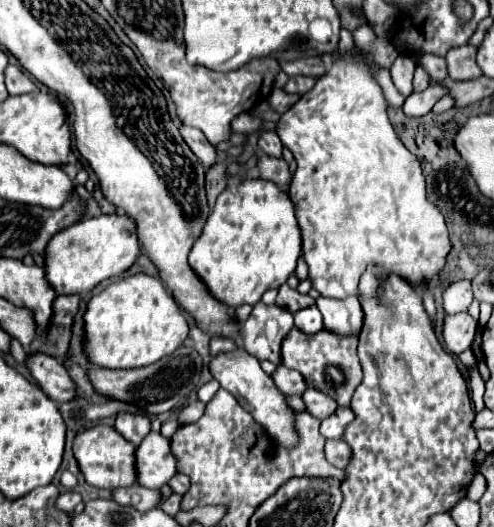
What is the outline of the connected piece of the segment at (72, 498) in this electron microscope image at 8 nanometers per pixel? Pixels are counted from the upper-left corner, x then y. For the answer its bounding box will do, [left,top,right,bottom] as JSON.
[59,491,81,511]

